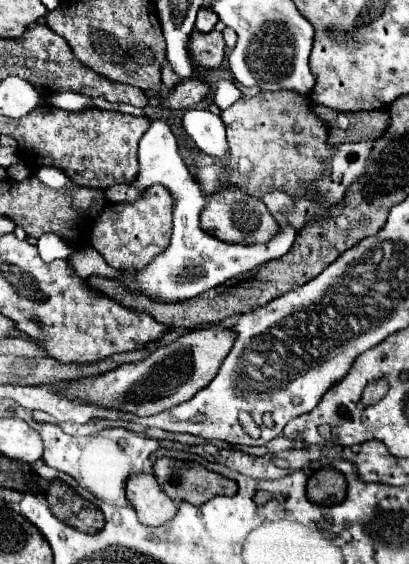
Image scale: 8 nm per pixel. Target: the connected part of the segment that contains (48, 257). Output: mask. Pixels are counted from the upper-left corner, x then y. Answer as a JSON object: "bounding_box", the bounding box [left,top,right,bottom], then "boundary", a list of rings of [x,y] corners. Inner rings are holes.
{"bounding_box":[36,232,74,262],"boundary":[[[54,232],[42,234],[38,238],[36,246],[38,246],[38,252],[40,252],[44,262],[52,262],[52,260],[58,260],[58,258],[68,258],[68,256],[74,254],[74,248]]]}

